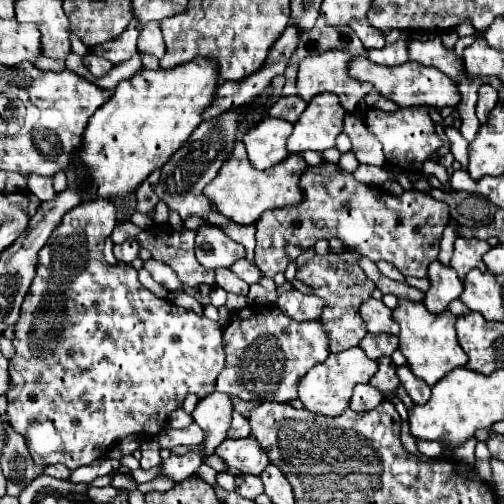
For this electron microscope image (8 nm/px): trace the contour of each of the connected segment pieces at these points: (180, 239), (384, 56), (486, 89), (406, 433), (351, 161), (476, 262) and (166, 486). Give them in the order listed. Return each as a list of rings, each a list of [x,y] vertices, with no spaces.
[[[120,222],[120,224],[116,226],[116,230],[110,234],[110,238],[112,238],[116,244],[122,244],[122,242],[128,240],[128,238],[134,238],[136,242],[140,242],[140,246],[142,246],[142,248],[148,248],[156,260],[166,262],[166,264],[178,274],[178,278],[184,282],[184,286],[188,286],[188,288],[198,288],[198,286],[204,282],[204,278],[206,278],[206,284],[208,284],[208,286],[214,286],[214,272],[202,268],[202,266],[198,264],[196,256],[194,256],[194,236],[196,236],[196,232],[194,232],[194,230],[186,230],[186,228],[178,232],[178,230],[174,230],[174,228],[168,230],[166,226],[160,226],[160,230],[158,230],[158,228],[154,226],[154,232],[152,232],[152,230],[142,230],[142,228],[138,228],[138,226],[134,226],[132,222]]]
[[[405,39],[396,40],[392,44],[386,44],[380,50],[370,50],[368,58],[374,64],[384,66],[396,66],[396,64],[404,64],[409,60],[408,56],[408,41]]]
[[[482,84],[480,92],[478,92],[478,104],[476,104],[476,116],[480,120],[480,124],[484,124],[484,120],[488,118],[490,110],[498,104],[498,90],[492,88],[490,84]]]
[[[402,420],[400,439],[404,448],[406,448],[406,450],[408,450],[409,452],[412,452],[412,454],[418,456],[420,460],[424,460],[424,462],[431,462],[432,460],[434,460],[426,458],[426,456],[418,452],[416,446],[417,439],[410,432],[408,421]]]
[[[346,152],[346,154],[342,154],[340,156],[340,162],[338,162],[338,166],[342,168],[342,170],[346,170],[346,172],[354,172],[356,168],[358,168],[358,160],[356,160],[356,156],[354,156],[354,152]]]
[[[456,238],[450,266],[456,270],[460,280],[464,280],[472,268],[482,268],[482,272],[484,272],[486,266],[482,262],[482,256],[488,250],[490,250],[488,242],[482,242],[476,238],[470,238],[470,240],[468,238]]]
[[[156,477],[146,483],[137,483],[137,489],[143,494],[151,491],[166,492],[174,486],[175,483],[166,477]]]

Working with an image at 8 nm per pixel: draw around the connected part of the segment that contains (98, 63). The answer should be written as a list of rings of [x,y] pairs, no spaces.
[[[86,54],[82,60],[84,60],[84,66],[92,72],[92,76],[104,76],[112,68],[108,60],[102,60],[102,56],[96,56],[96,54]]]

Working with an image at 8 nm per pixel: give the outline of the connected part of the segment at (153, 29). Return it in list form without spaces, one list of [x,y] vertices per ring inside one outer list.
[[[160,24],[142,28],[142,34],[138,38],[138,50],[144,52],[144,54],[152,54],[156,58],[162,58],[164,56],[164,44],[162,44]]]

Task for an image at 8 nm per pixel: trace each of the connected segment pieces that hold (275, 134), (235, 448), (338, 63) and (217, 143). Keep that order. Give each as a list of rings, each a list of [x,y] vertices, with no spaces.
[[[264,116],[260,124],[250,128],[244,136],[244,144],[252,166],[258,170],[266,170],[282,162],[290,154],[286,148],[290,132],[292,132],[290,122],[270,116]]]
[[[252,436],[240,440],[224,440],[216,454],[230,464],[230,470],[238,472],[260,474],[270,464],[266,452],[262,452],[262,446]]]
[[[334,50],[334,52],[322,52],[322,54],[318,54],[318,56],[310,56],[310,58],[306,58],[306,60],[302,60],[302,64],[300,64],[300,70],[298,70],[298,94],[306,100],[306,102],[310,102],[316,94],[320,94],[320,92],[332,92],[332,94],[336,94],[338,98],[340,98],[340,102],[342,102],[342,106],[348,110],[348,112],[352,112],[356,106],[358,106],[358,102],[374,88],[372,84],[366,84],[366,82],[358,82],[358,80],[352,80],[352,76],[346,72],[346,64],[350,64],[350,60],[354,60],[354,56],[350,54],[350,52],[338,52],[338,50]]]
[[[230,110],[230,112],[224,112],[222,116],[218,116],[218,124],[210,130],[210,134],[206,134],[202,140],[194,142],[194,144],[184,144],[168,162],[166,166],[162,168],[162,178],[160,178],[160,184],[156,188],[156,194],[166,200],[166,204],[176,210],[182,220],[186,220],[186,216],[190,214],[198,214],[202,216],[204,220],[208,220],[210,224],[214,226],[228,226],[224,228],[224,232],[234,238],[234,241],[240,242],[246,250],[245,258],[254,263],[254,250],[256,247],[256,229],[254,224],[244,226],[240,224],[232,224],[232,220],[226,220],[222,214],[214,212],[210,202],[204,198],[202,188],[206,186],[206,182],[210,182],[222,168],[222,164],[230,158],[232,150],[234,150],[234,138],[236,138],[236,128],[238,124],[244,120],[244,110]]]

